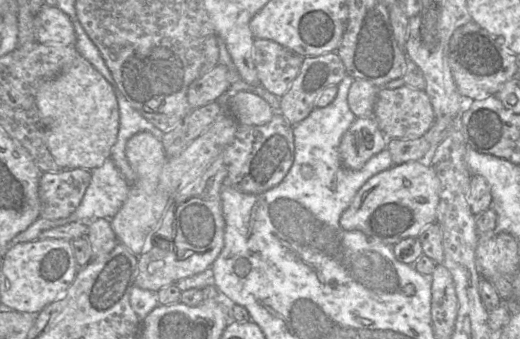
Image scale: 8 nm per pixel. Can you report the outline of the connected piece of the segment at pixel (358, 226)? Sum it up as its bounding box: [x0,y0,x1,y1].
[340,160,440,245]

